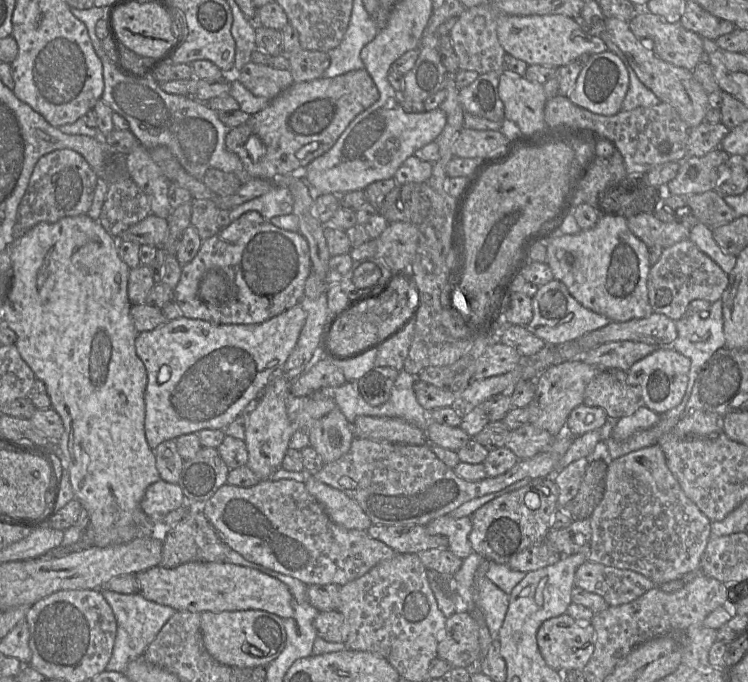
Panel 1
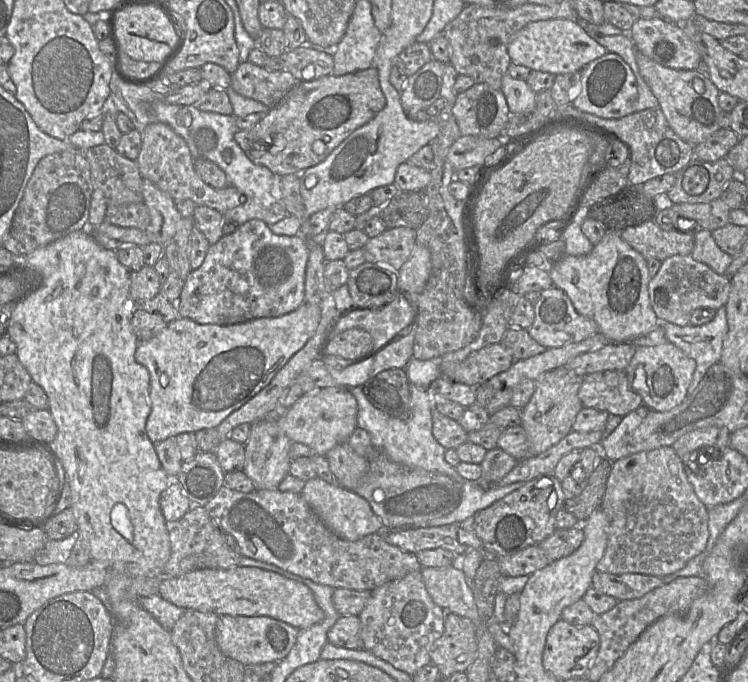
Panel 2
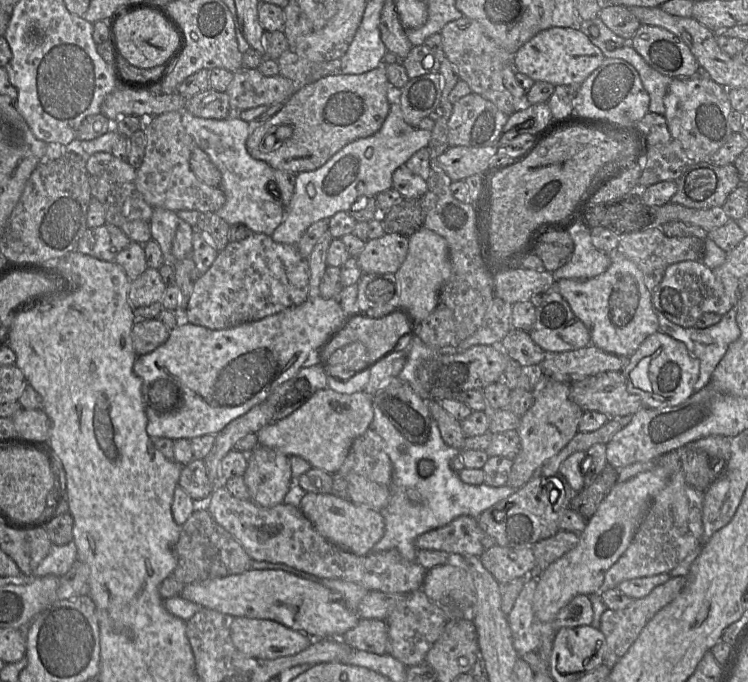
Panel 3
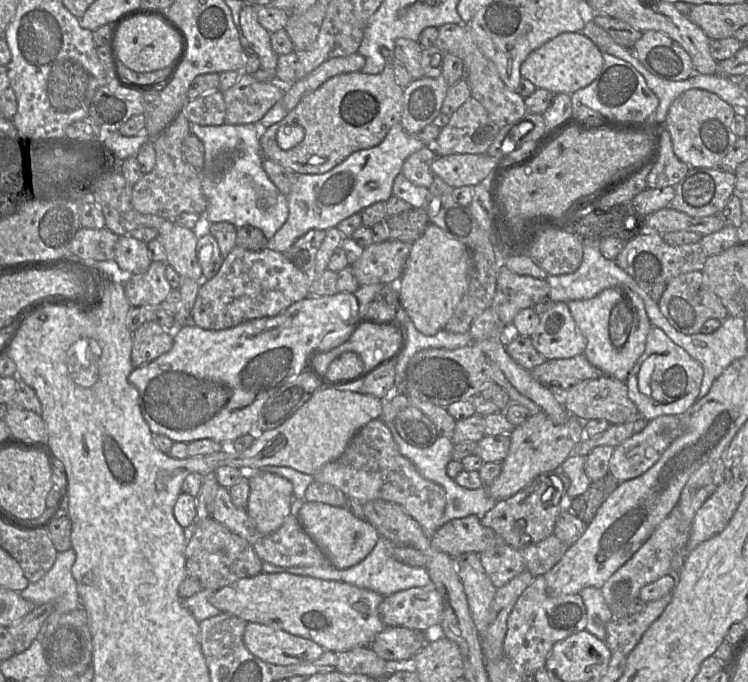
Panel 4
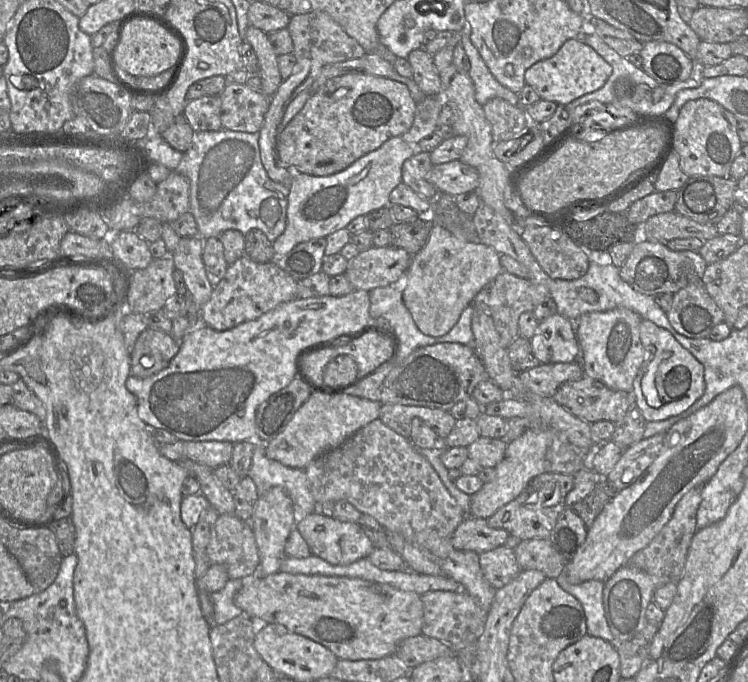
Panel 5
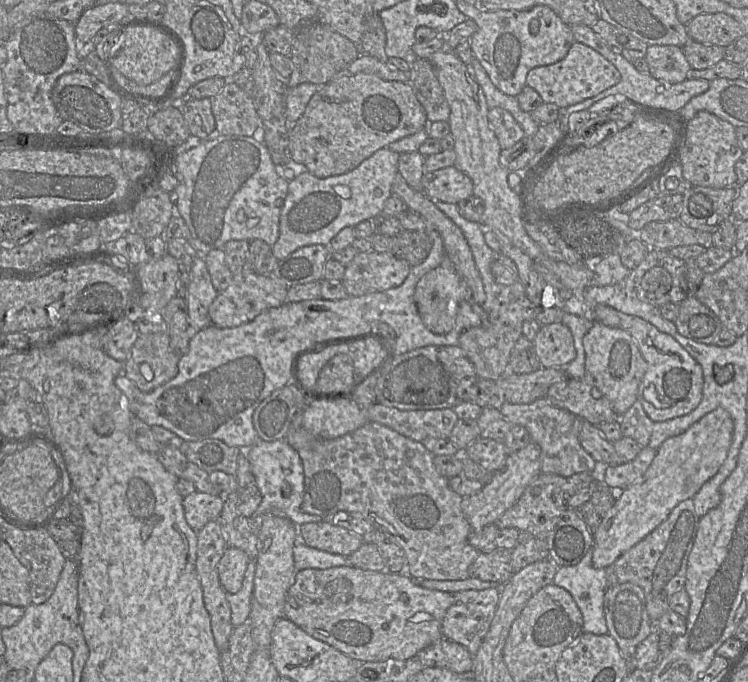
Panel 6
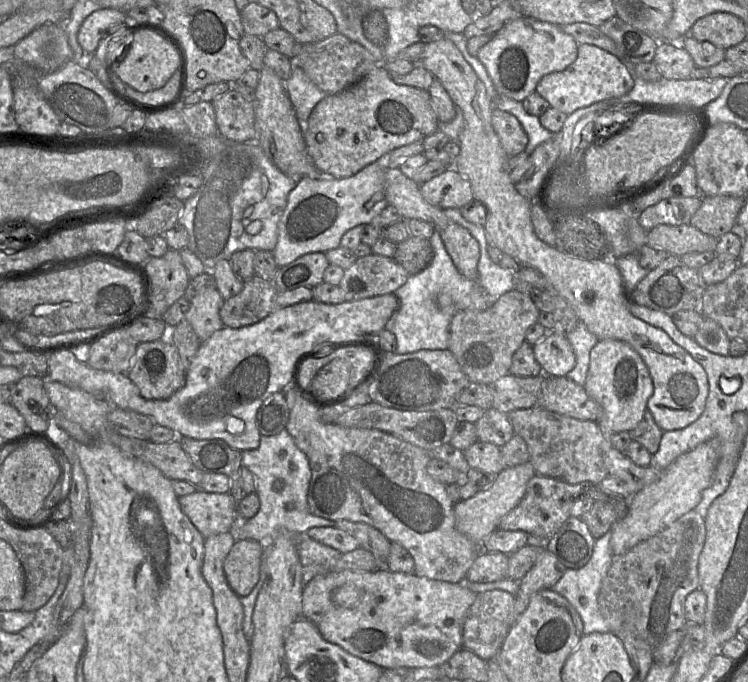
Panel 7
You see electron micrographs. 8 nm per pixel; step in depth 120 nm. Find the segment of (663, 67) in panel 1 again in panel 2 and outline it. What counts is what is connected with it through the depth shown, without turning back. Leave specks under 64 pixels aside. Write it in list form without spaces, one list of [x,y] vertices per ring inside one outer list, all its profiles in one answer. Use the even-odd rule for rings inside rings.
[[[639,51],[636,52],[636,62],[641,76],[657,98],[669,126],[681,139],[691,145],[697,145],[721,128],[722,110],[718,104],[720,91],[708,75],[697,70],[662,66]]]

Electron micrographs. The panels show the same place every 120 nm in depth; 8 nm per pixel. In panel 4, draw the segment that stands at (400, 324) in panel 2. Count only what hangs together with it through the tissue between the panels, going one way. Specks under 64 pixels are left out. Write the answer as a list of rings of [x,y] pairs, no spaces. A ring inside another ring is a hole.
[[[363,324],[352,338],[326,354],[319,354],[312,360],[320,375],[327,374],[331,362],[344,352],[357,353],[364,364],[362,374],[369,374],[374,367],[384,361],[397,349],[400,334],[390,326]]]

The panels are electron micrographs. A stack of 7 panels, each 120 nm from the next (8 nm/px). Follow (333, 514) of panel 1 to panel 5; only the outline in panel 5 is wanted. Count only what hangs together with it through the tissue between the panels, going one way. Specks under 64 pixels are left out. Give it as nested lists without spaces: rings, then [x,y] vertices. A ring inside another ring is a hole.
[[[314,512],[298,516],[295,528],[307,542],[311,553],[332,565],[349,565],[361,558],[366,558],[374,549],[371,540],[358,523],[342,522],[334,517]]]

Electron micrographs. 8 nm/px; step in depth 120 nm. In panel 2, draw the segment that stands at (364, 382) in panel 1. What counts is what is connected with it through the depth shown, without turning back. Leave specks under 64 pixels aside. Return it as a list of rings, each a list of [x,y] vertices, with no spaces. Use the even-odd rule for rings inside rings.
[[[389,369],[369,378],[363,385],[369,402],[392,418],[402,421],[412,416],[410,382],[405,369]]]

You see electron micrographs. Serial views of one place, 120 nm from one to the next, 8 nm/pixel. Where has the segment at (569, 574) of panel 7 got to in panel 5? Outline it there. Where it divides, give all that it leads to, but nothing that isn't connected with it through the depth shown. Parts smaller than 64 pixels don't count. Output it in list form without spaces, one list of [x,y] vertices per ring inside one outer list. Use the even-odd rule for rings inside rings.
[[[565,568],[557,578],[563,590],[573,595],[582,605],[586,618],[588,635],[611,642],[614,637],[610,631],[603,607],[603,589],[605,581],[588,580],[580,584],[570,584],[565,580]]]

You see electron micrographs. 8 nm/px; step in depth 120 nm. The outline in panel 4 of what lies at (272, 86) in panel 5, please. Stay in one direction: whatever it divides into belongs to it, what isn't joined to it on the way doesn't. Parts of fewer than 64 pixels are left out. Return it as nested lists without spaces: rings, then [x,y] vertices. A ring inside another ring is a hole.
[[[245,3],[240,11],[240,26],[243,35],[258,55],[260,66],[265,70],[275,70],[277,55],[270,43],[270,34],[258,21],[255,5]]]

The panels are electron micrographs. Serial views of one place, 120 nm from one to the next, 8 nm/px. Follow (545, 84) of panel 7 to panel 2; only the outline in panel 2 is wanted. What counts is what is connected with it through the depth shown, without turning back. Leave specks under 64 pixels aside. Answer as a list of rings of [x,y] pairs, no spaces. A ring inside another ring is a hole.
[[[576,19],[531,22],[514,34],[508,44],[512,63],[554,75],[576,72],[606,53],[607,49],[591,38]]]

